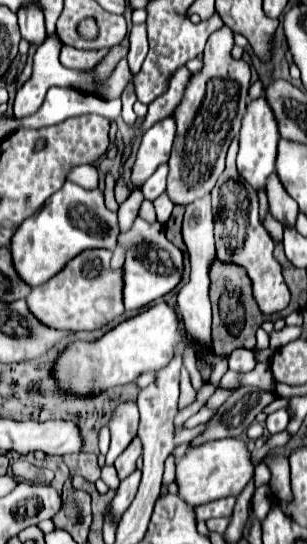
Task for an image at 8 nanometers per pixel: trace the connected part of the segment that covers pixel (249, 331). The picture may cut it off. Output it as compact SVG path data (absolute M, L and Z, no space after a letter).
M219 264L211 268L211 304L213 304L213 350L217 354L229 354L237 348L255 348L255 332L263 322L272 316L265 316L255 308L255 300L251 296L249 280L243 268L235 268L235 264Z

